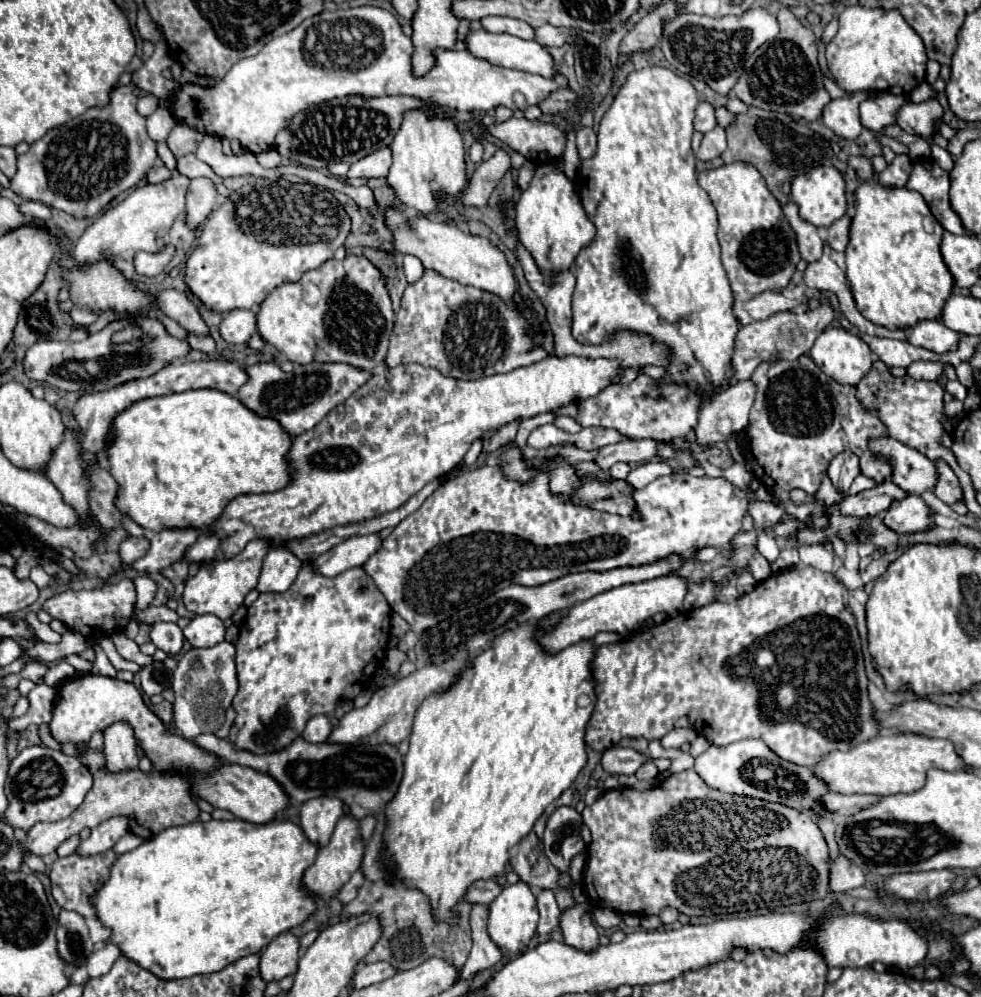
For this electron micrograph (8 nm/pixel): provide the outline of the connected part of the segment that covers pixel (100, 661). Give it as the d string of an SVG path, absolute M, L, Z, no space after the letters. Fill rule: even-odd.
M95 643L93 649L95 649L95 653L97 653L97 659L95 659L95 663L93 663L93 673L97 673L97 675L107 675L107 677L115 677L117 671L115 671L115 667L109 663L109 659L107 659L107 655L103 653L101 645Z

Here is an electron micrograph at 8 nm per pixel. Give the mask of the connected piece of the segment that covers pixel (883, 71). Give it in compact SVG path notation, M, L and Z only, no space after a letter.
M845 7L839 13L839 31L827 45L827 65L839 87L845 91L885 91L909 95L925 81L925 47L921 37L907 25L899 11Z

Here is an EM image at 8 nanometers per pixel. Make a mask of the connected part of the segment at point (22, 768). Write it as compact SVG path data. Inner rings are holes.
M41 745L25 747L9 765L9 777L5 783L9 809L5 811L5 821L11 827L21 827L25 831L39 821L61 821L83 803L91 785L93 775L77 757L67 757L61 751Z

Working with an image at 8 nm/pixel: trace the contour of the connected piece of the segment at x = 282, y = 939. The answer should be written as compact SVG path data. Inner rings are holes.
M293 933L277 935L261 955L261 977L265 981L281 981L289 975L295 975L299 963L299 945L301 939Z

